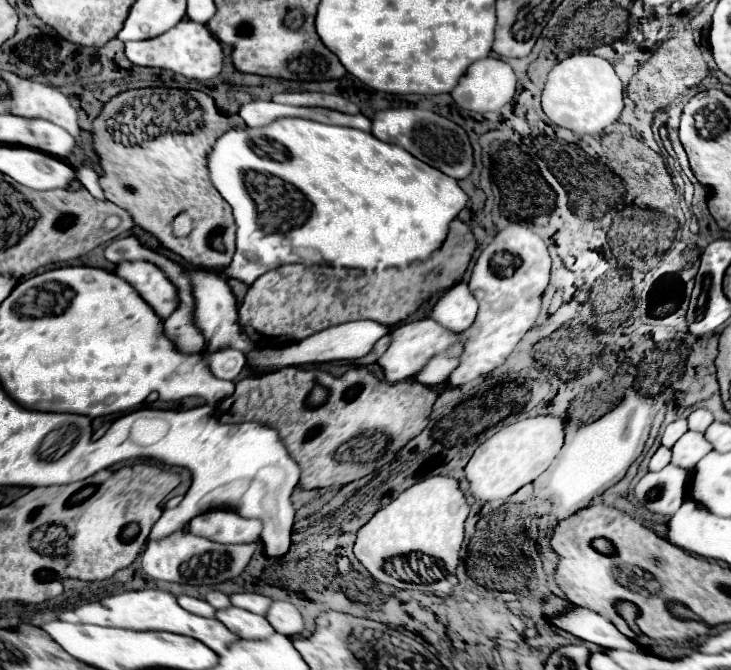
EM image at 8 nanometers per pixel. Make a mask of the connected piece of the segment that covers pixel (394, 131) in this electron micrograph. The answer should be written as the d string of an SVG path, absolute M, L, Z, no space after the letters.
M386 109L376 111L372 119L372 135L380 141L394 143L402 149L406 149L416 159L428 163L430 167L442 171L444 175L460 181L468 177L474 169L474 157L472 157L472 145L468 141L466 131L448 121L446 117L440 117L426 109Z

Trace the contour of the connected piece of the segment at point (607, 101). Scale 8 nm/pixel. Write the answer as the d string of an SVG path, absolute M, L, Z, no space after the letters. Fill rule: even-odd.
M576 53L560 61L546 79L542 91L542 109L552 123L570 129L578 135L596 135L622 113L622 83L614 73L614 67L592 53Z

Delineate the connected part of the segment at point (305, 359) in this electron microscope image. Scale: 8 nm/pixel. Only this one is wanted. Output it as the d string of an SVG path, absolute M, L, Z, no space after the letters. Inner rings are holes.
M350 321L350 323L342 323L336 327L328 327L320 333L314 333L312 337L306 337L294 345L286 345L282 349L262 349L262 351L254 351L248 353L248 365L252 369L256 369L258 373L268 373L268 371L276 371L276 369L284 369L284 367L296 367L296 365L306 365L306 363L322 363L322 361L334 361L334 359L358 359L362 355L366 355L372 345L384 337L386 333L390 333L390 329L382 323L376 321Z

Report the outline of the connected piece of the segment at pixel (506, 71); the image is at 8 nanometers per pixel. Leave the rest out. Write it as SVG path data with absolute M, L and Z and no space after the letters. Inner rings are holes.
M486 57L472 63L472 67L468 67L468 71L460 77L460 83L454 87L450 95L460 109L486 113L486 111L498 111L500 107L510 103L510 99L514 97L514 91L516 91L516 75L510 69L510 65L500 59Z

